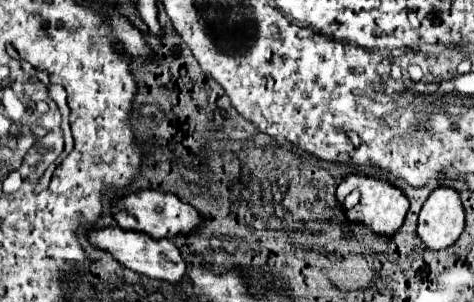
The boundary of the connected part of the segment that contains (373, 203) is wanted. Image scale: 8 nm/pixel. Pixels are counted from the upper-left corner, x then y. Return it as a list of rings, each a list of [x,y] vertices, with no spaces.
[[[348,175],[336,189],[336,199],[342,205],[342,201],[346,199],[348,193],[358,191],[360,193],[360,201],[358,205],[354,205],[352,209],[346,209],[346,219],[350,223],[358,223],[368,227],[372,233],[376,235],[384,235],[384,237],[392,237],[396,235],[396,229],[400,229],[400,225],[404,223],[404,217],[408,213],[408,199],[402,195],[402,191],[398,191],[396,187],[392,187],[386,181],[378,181],[372,177],[358,177],[358,175]]]

